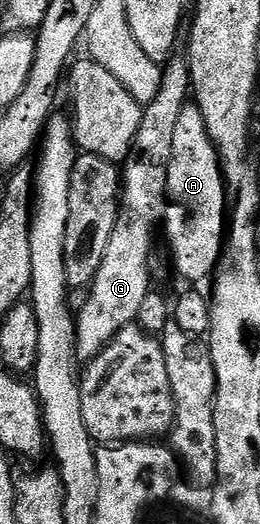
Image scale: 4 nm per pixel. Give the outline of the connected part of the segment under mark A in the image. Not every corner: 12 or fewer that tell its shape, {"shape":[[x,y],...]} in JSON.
{"shape":[[204,116],[177,119],[163,232],[176,271],[210,280],[226,182]]}

